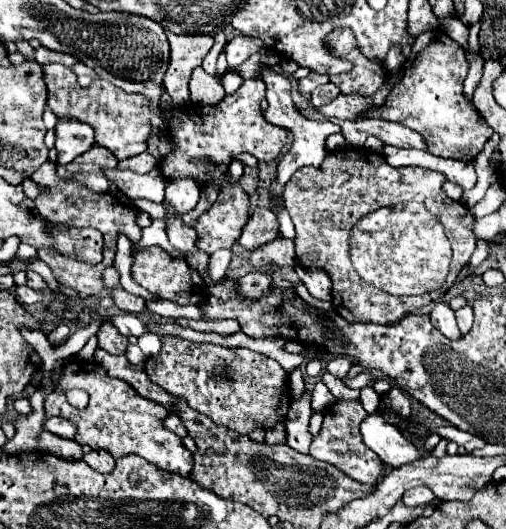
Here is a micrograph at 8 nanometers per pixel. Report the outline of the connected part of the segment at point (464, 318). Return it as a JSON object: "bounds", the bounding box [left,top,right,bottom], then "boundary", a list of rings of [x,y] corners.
{"bounds":[457,305,473,335],"boundary":[[[467,305],[463,307],[459,313],[457,313],[457,323],[459,323],[459,329],[461,329],[461,335],[465,335],[471,325],[473,325],[473,309]]]}

